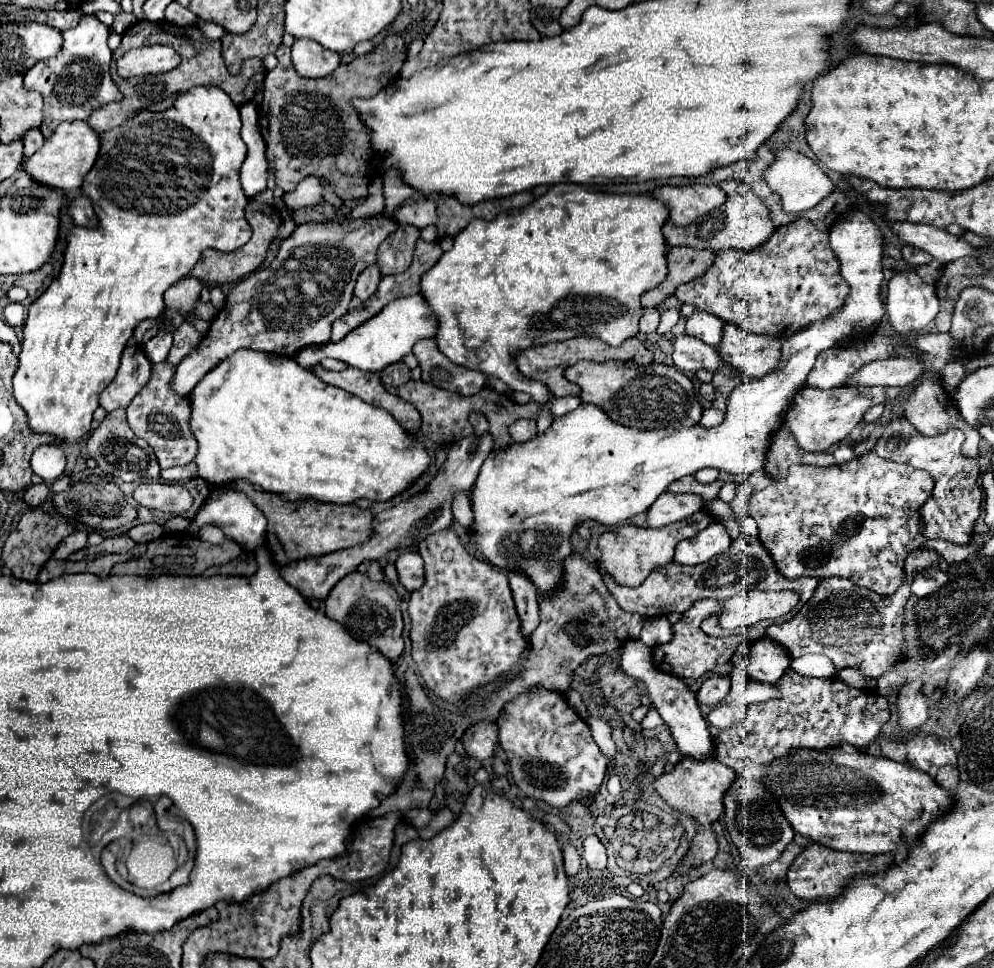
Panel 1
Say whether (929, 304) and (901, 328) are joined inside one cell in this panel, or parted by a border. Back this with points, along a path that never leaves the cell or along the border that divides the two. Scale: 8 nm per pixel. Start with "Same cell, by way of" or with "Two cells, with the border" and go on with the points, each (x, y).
Same cell, by way of (928, 312), (899, 313)

